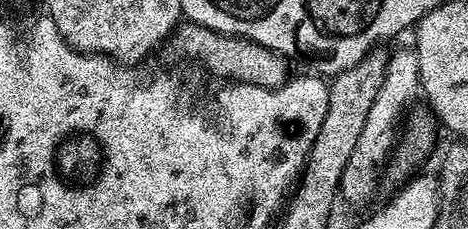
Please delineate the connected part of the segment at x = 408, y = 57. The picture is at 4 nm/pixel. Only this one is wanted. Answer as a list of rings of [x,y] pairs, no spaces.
[[[411,48],[400,49],[397,53],[393,52],[388,58],[386,75],[382,79],[378,99],[374,99],[374,103],[370,107],[370,115],[366,115],[362,135],[358,135],[358,144],[354,146],[354,155],[350,155],[350,163],[346,163],[346,171],[342,171],[339,196],[343,200],[345,197],[352,205],[364,205],[371,199],[372,188],[376,185],[376,168],[388,156],[388,160],[393,156],[394,150],[398,145],[396,124],[399,121],[401,124],[406,110],[413,104],[411,101],[415,99],[416,93],[418,97],[419,89],[420,72],[418,71],[418,59],[415,52]]]

